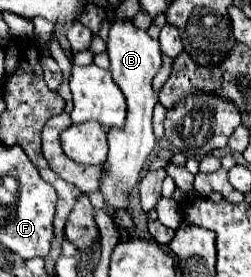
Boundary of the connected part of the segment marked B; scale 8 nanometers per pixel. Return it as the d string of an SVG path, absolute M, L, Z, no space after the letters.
M129 20L115 22L111 26L109 40L107 40L107 54L111 60L113 80L119 84L119 88L123 90L125 100L127 100L127 122L125 122L123 130L119 130L119 132L111 130L107 136L109 156L105 162L105 176L103 176L101 192L107 198L111 208L127 208L127 204L129 204L127 196L139 178L145 158L151 154L151 150L157 142L153 136L153 128L151 128L153 106L157 102L157 96L151 90L151 78L163 66L163 58L159 52L159 42L149 38L149 34L145 30L137 30Z

